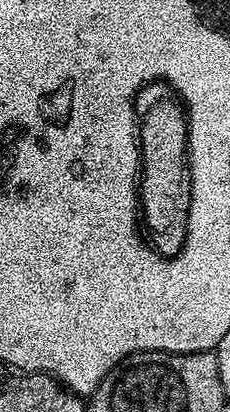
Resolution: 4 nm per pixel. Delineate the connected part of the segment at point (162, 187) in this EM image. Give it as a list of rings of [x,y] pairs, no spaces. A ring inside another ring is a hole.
[[[168,75],[143,79],[139,84],[139,95],[149,95],[153,99],[147,101],[147,117],[143,125],[143,137],[149,137],[145,140],[149,150],[135,171],[134,226],[143,247],[160,258],[175,259],[188,244],[187,223],[192,222],[194,169],[192,158],[188,155],[192,140],[191,107]],[[154,145],[161,148],[158,153],[153,150]]]

